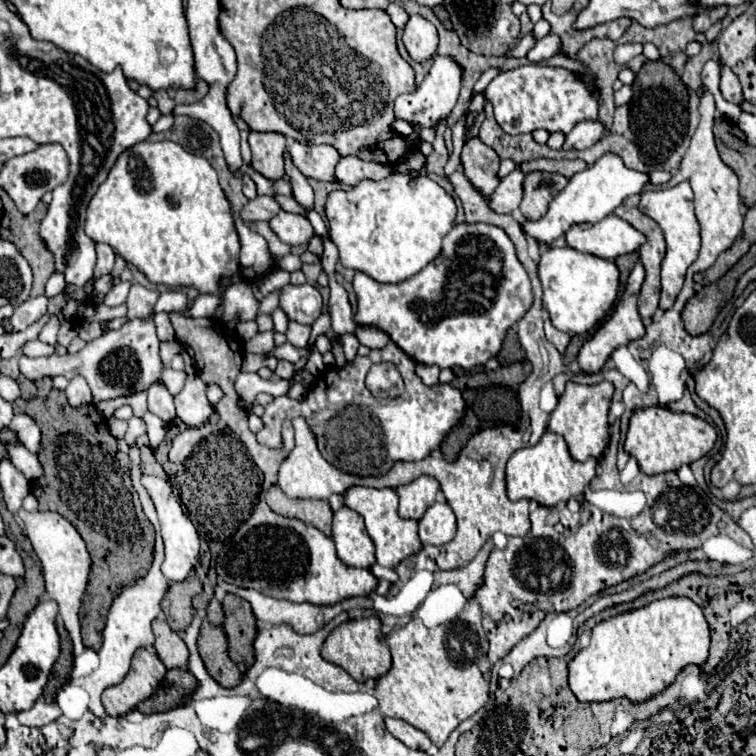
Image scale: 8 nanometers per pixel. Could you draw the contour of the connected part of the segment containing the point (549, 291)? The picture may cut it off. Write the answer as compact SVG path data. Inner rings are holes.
M569 246L545 248L537 264L537 276L543 286L543 308L549 312L553 326L569 334L583 334L601 322L619 290L619 270L611 260L581 254Z

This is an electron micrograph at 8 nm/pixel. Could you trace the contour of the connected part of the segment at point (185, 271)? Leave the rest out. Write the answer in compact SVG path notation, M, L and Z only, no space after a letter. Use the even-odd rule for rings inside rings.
M143 140L121 152L109 176L99 184L93 200L89 200L85 232L93 240L109 244L115 254L137 266L155 284L195 286L201 294L215 294L219 280L239 268L239 236L229 200L217 182L217 172L205 158L185 152L171 140Z

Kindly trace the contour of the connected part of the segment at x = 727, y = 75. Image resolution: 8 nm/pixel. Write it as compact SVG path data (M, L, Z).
M721 66L721 94L725 100L733 102L733 104L741 104L743 102L743 94L741 94L741 84L737 80L737 74L729 68L729 66Z

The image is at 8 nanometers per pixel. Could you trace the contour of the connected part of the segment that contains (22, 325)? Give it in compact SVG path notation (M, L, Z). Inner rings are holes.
M40 295L34 298L29 298L21 306L15 308L13 316L9 318L9 324L13 328L13 332L25 330L27 326L31 326L33 322L37 322L45 312L47 312L48 298L45 295Z

